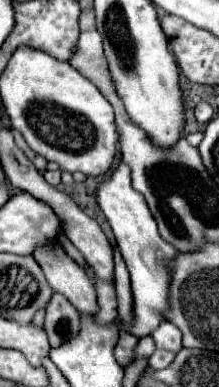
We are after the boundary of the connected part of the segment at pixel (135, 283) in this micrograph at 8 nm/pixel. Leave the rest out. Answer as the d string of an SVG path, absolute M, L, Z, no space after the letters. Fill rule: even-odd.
M119 162L113 172L101 180L97 188L97 202L107 222L115 234L119 252L127 264L131 274L131 288L135 298L135 322L131 328L119 322L119 326L137 338L149 336L163 320L161 312L167 310L167 286L169 286L169 262L177 256L177 250L165 242L157 232L157 222L149 208L145 206L145 198L131 186L131 170L125 162Z

